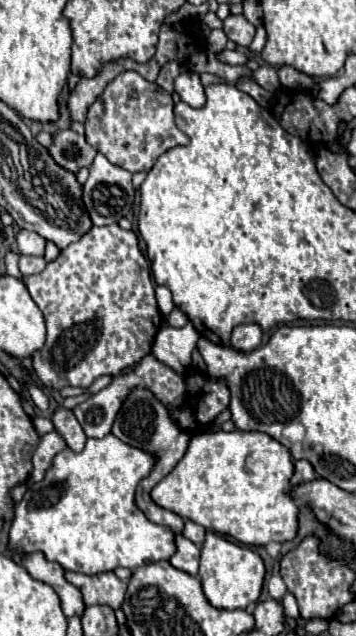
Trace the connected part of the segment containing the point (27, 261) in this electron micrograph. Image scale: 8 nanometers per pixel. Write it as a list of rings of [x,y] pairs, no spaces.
[[[24,255],[20,257],[20,273],[24,277],[44,271],[44,267],[46,267],[46,259],[44,257],[24,257]]]

